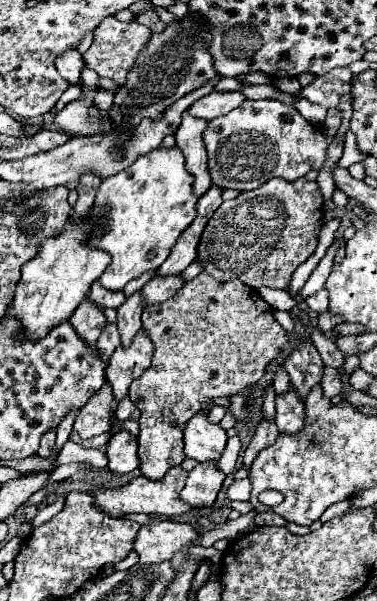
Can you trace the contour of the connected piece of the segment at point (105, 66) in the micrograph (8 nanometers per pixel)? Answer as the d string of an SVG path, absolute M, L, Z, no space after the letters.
M106 16L98 28L94 30L94 42L92 46L84 52L84 62L98 72L98 76L110 78L114 80L118 86L122 82L126 82L126 74L130 70L130 66L134 64L138 50L142 50L146 46L146 42L150 40L150 28L136 24L136 22L120 22L114 16Z

